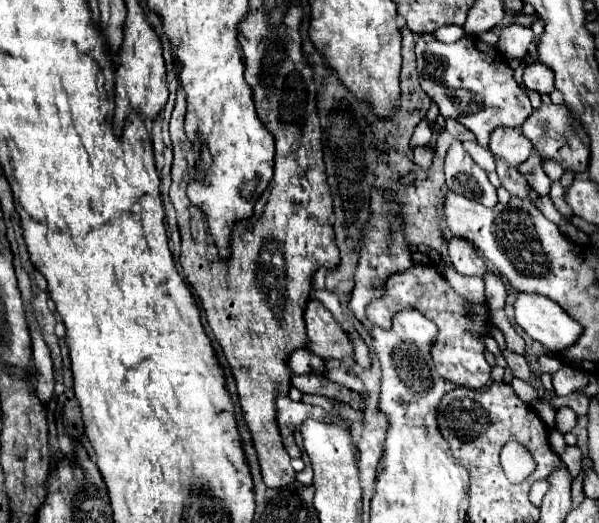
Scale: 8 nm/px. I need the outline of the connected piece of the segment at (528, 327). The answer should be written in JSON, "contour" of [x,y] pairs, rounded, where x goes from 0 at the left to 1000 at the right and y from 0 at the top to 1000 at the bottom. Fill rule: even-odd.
{"contour":[[[865,562],[858,608],[865,623],[918,669],[945,669],[972,639],[972,623],[958,616],[932,577],[905,562]]]}

